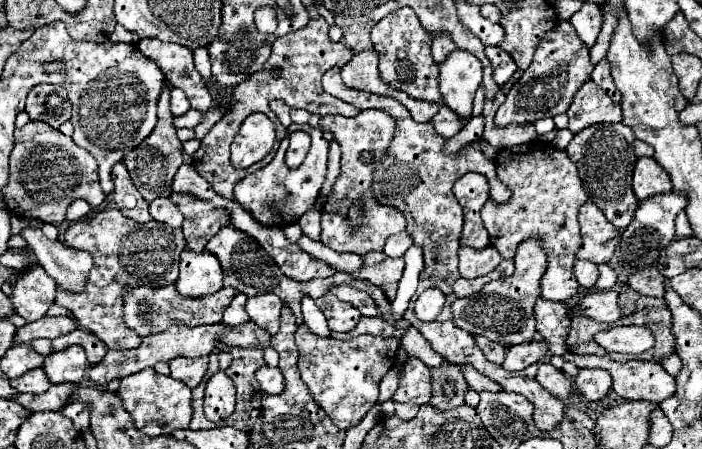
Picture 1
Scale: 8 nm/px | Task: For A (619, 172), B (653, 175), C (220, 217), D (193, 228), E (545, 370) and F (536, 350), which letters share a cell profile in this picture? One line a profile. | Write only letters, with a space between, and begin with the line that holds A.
A
B
C D
E
F

